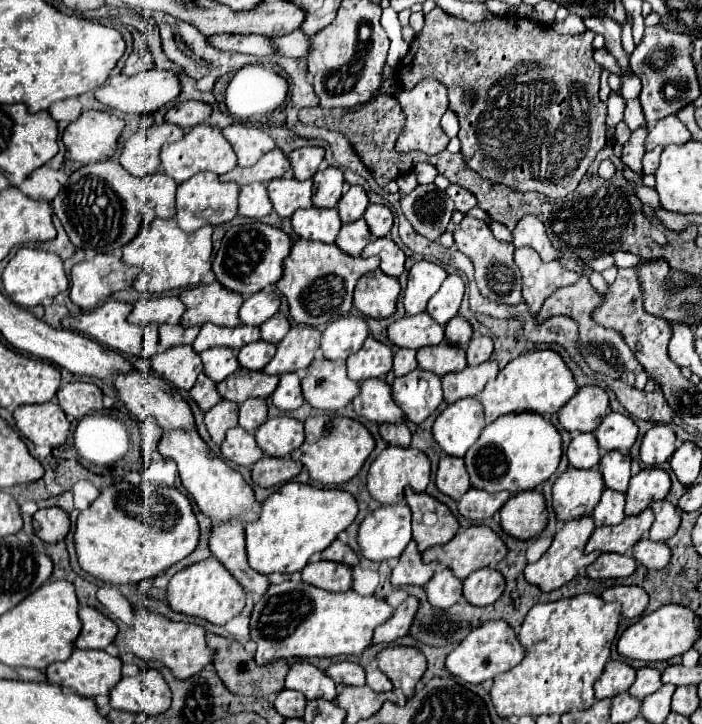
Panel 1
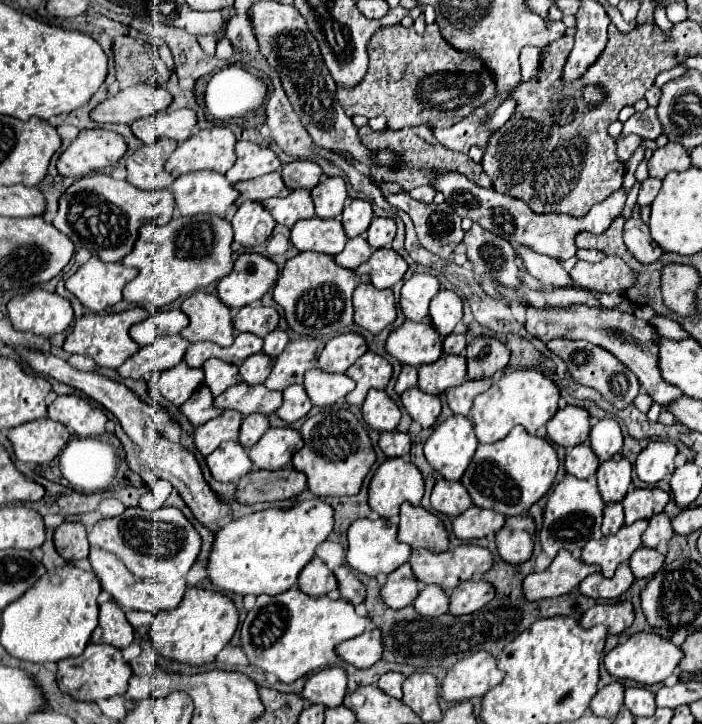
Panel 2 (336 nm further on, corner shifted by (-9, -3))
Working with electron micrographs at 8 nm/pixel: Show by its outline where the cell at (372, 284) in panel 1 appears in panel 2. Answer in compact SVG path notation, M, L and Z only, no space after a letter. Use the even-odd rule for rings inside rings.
M362 283L354 291L354 323L374 335L396 319L392 289L378 291L372 283Z

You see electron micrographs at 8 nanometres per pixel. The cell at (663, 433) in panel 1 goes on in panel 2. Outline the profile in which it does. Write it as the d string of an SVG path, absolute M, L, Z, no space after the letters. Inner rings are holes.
M650 441L634 463L636 475L648 485L656 485L660 479L672 475L676 453L678 449L670 441Z

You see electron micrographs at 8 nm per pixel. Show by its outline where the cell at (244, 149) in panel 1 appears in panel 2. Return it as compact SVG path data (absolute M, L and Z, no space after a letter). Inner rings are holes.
M238 141L236 143L236 155L238 155L238 161L226 173L230 183L262 177L266 173L276 171L280 165L280 159L276 157L276 153L272 149L260 147L252 141Z

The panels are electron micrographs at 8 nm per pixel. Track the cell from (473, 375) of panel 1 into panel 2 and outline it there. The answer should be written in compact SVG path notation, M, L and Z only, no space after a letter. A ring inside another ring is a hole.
M476 379L476 381L464 381L462 385L458 387L452 387L446 391L446 399L448 399L448 405L454 413L460 413L460 415L468 415L470 409L472 409L472 403L474 403L474 397L478 393L484 393L488 387L492 385L490 379Z

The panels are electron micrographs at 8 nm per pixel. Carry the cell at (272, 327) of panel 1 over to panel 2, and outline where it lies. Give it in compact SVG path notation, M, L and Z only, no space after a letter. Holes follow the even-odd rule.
M276 329L276 331L272 331L268 337L264 337L264 353L266 355L270 355L270 357L278 357L284 349L286 349L286 345L288 345L288 333L284 331L284 329Z

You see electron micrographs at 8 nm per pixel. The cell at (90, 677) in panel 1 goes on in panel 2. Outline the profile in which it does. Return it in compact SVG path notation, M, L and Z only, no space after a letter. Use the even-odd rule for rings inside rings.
M88 643L84 653L76 659L62 659L58 663L56 683L64 695L76 697L80 701L98 701L108 697L120 697L128 689L128 679L132 675L130 665L124 661L122 653L112 645Z

